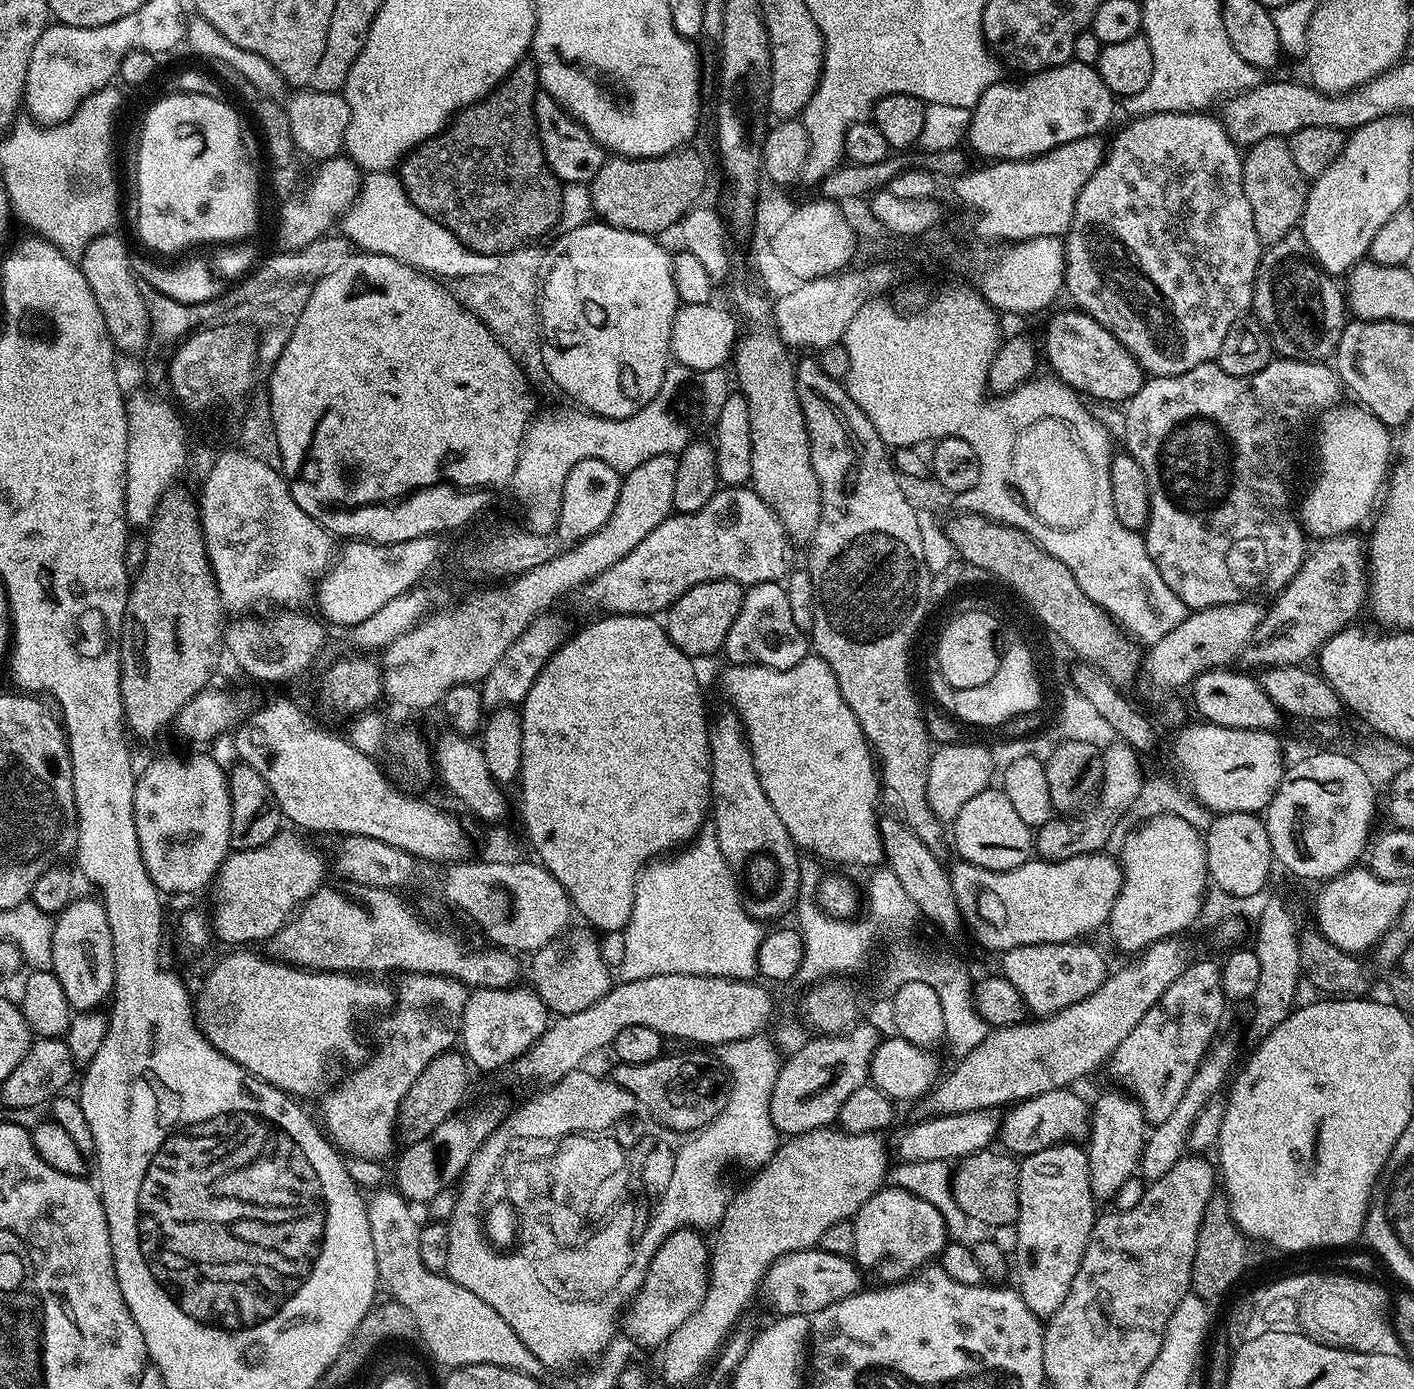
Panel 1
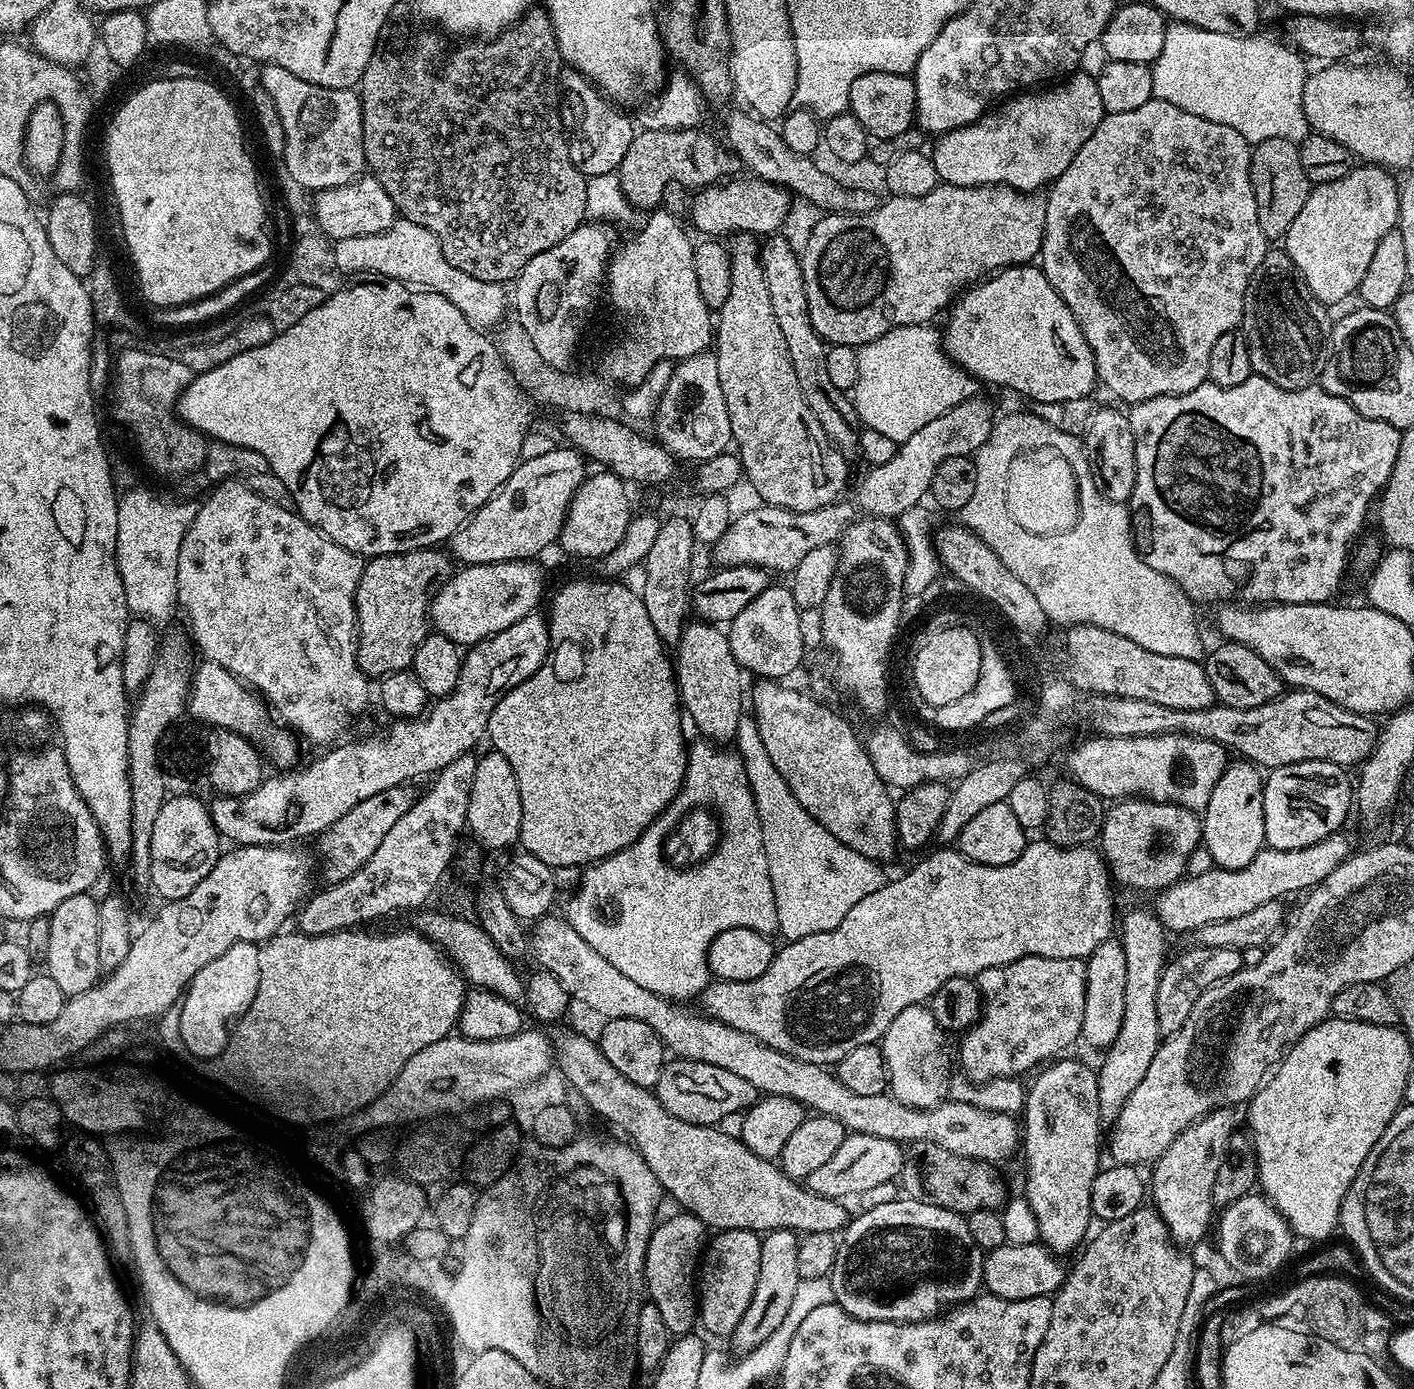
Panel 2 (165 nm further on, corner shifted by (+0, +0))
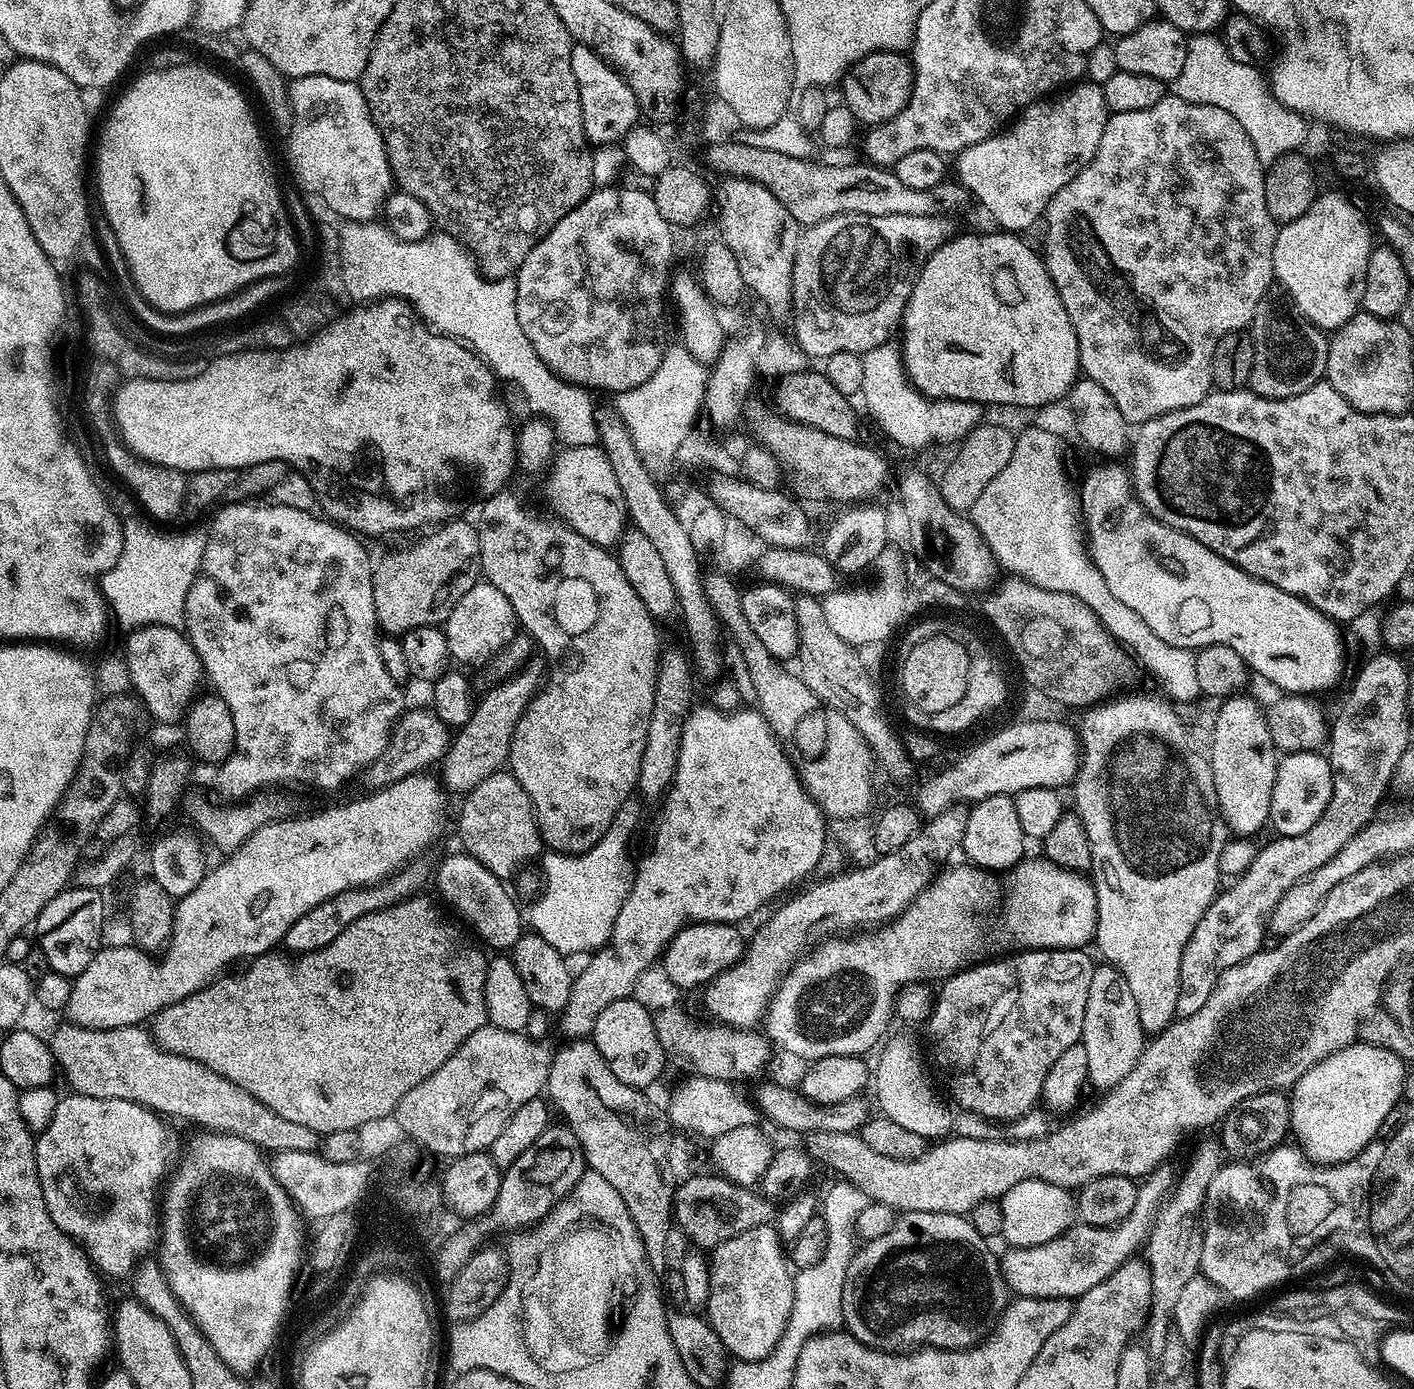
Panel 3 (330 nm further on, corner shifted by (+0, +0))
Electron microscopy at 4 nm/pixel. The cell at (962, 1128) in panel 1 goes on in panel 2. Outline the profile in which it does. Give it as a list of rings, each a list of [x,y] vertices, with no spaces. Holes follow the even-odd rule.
[[[853,1132],[845,1135],[842,1146],[838,1146],[836,1153],[829,1158],[827,1162],[814,1174],[810,1174],[806,1181],[806,1187],[816,1195],[824,1195],[827,1199],[840,1200],[846,1198],[851,1192],[872,1192],[875,1188],[880,1188],[883,1184],[888,1184],[904,1168],[905,1149],[893,1140],[886,1138],[874,1138],[870,1134]]]

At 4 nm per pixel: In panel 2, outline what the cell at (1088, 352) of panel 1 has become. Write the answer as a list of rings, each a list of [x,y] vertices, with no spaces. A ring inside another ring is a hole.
[[[1015,264],[1012,268],[1000,269],[961,292],[947,316],[948,329],[943,329],[942,332],[944,350],[954,364],[963,368],[979,383],[981,380],[984,384],[997,384],[998,387],[1009,388],[1028,400],[1055,406],[1077,402],[1083,396],[1090,395],[1092,387],[1097,387],[1094,354],[1074,314],[1066,306],[1066,302],[1062,302],[1054,286],[1050,286],[1044,269],[1039,266]]]

